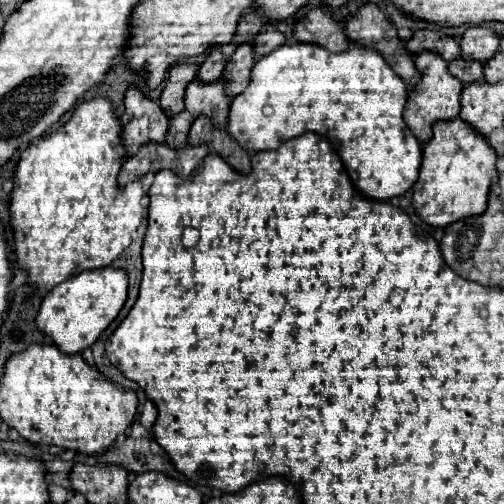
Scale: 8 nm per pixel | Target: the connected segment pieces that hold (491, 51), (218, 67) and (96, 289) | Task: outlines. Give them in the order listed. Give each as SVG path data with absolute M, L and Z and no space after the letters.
M470 26L460 40L462 58L466 60L486 62L496 54L498 46L500 46L500 36L494 30L482 26Z
M216 46L210 50L208 58L204 60L202 68L198 70L198 80L204 80L204 82L212 82L212 80L220 80L220 76L224 74L224 68L226 68L226 58L222 54L222 50Z
M94 268L84 270L76 276L70 276L62 284L54 286L42 300L40 312L36 316L36 326L52 336L54 344L62 352L78 354L84 348L90 348L98 336L110 326L126 302L128 278L122 268Z

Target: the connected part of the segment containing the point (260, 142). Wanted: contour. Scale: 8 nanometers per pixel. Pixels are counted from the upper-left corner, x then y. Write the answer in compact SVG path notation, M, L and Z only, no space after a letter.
M288 42L256 62L250 86L232 100L228 132L244 150L250 152L278 148L284 140L302 136L304 132L324 134L328 140L332 140L354 188L366 198L390 200L412 188L422 164L420 142L402 116L406 98L408 94L404 80L374 48L352 46L344 52L330 52L320 44Z

